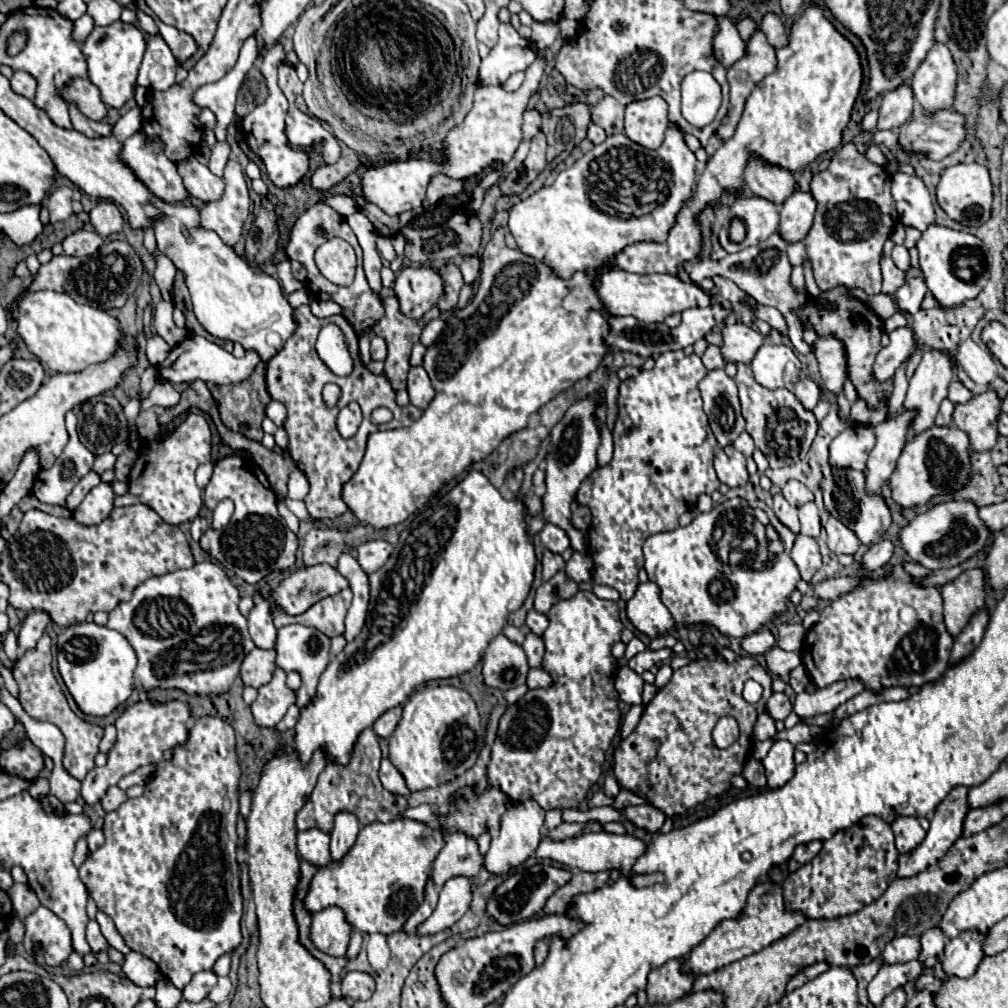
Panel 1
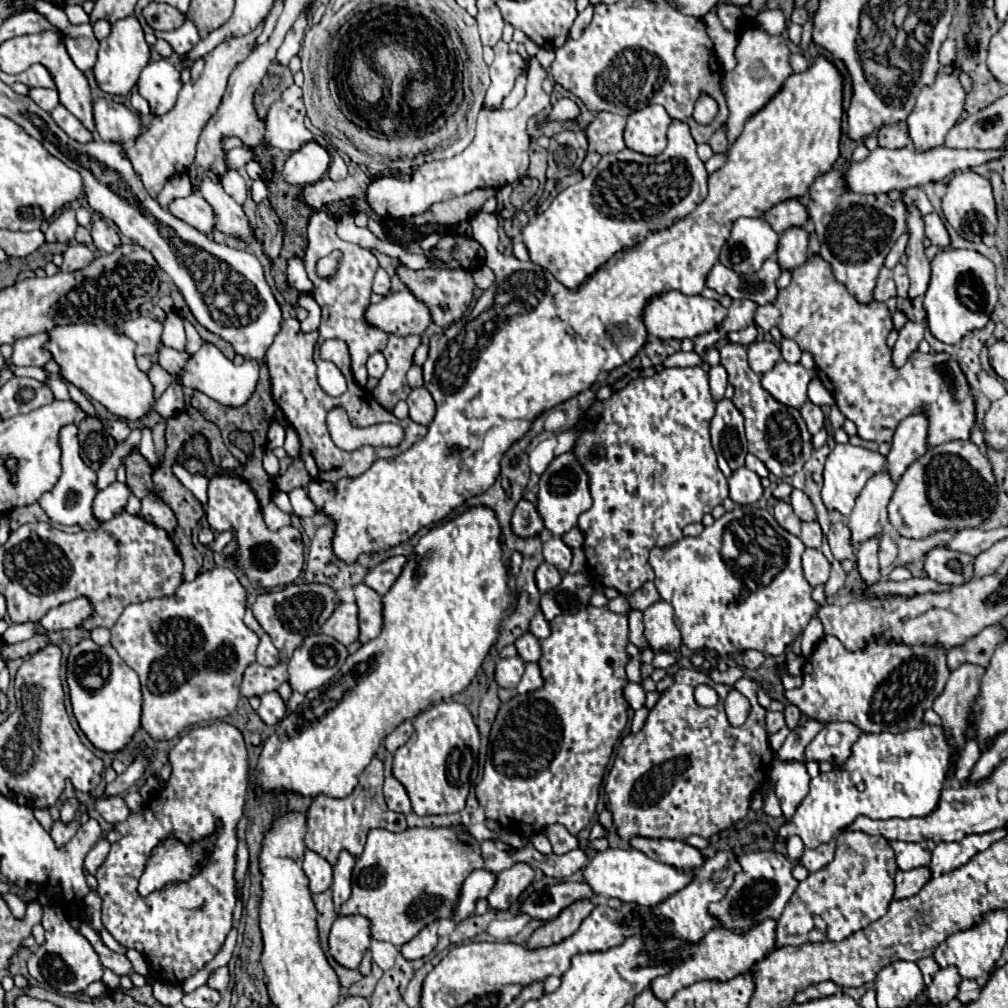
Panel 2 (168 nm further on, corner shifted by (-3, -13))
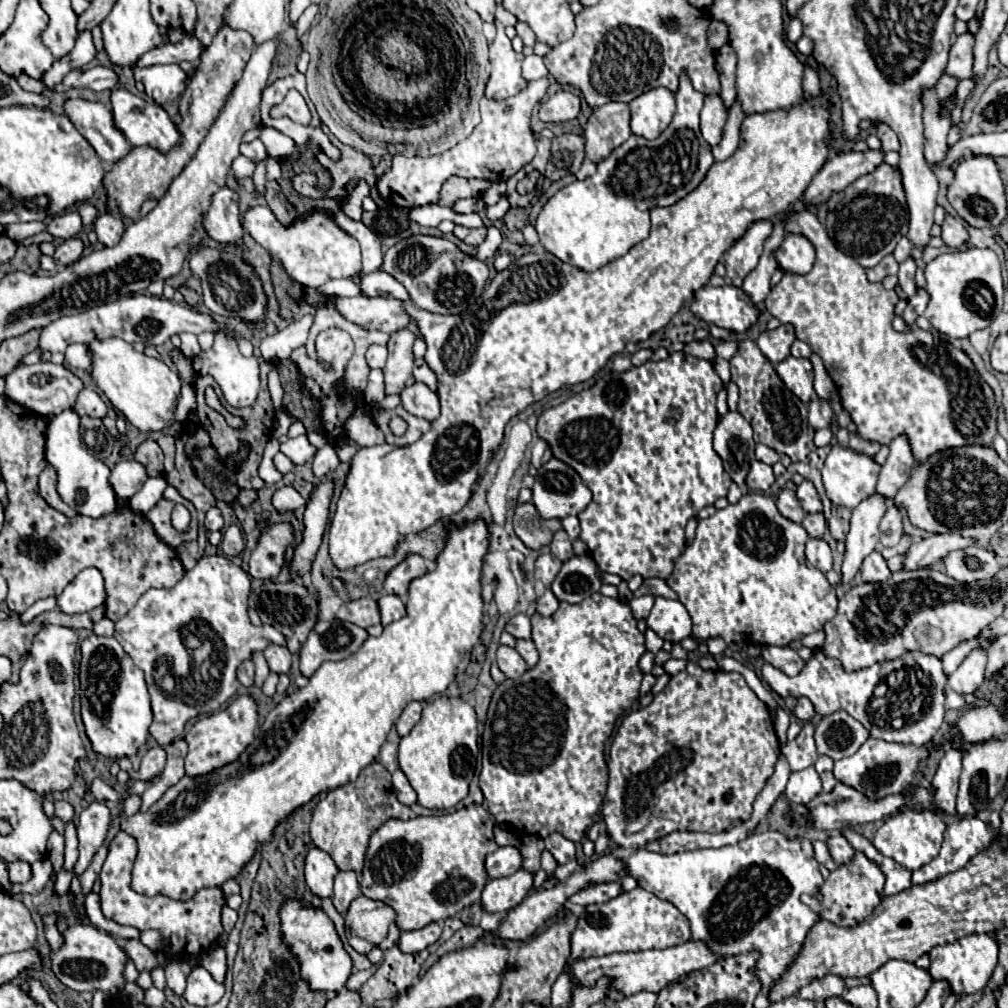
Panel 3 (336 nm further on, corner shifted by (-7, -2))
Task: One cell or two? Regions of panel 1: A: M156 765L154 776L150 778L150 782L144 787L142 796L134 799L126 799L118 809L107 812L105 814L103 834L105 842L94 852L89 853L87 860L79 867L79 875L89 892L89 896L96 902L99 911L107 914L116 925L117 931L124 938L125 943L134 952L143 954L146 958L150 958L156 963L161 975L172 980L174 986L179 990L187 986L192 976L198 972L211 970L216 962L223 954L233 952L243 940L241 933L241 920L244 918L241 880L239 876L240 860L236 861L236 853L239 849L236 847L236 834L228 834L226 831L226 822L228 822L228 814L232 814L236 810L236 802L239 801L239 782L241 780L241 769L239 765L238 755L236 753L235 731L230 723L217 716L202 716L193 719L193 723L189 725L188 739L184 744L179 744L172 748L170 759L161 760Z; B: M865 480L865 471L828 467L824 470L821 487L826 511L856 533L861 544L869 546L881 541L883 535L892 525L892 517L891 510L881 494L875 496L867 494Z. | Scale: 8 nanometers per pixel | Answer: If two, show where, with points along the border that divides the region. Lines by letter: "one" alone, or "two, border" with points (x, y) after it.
A: one
B: one

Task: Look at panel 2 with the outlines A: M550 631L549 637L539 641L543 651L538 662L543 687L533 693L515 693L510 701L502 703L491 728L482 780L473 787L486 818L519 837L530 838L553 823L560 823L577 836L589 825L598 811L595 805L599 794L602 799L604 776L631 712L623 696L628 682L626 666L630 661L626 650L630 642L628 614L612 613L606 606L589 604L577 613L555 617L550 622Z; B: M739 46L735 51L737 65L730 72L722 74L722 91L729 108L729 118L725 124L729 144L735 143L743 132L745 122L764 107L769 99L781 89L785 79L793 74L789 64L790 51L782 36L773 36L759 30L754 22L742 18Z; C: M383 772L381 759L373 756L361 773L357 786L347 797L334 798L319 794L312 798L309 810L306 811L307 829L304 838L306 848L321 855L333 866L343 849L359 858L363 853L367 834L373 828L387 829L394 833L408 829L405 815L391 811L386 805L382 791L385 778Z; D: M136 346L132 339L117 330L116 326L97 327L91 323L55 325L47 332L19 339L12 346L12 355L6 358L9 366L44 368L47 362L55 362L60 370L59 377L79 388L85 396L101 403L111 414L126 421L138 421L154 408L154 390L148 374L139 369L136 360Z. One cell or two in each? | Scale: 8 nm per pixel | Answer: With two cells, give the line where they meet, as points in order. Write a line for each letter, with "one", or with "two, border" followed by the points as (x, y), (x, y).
A: one
B: one
C: one
D: two, border (46, 332), (47, 340), (42, 345), (42, 348), (51, 360)

